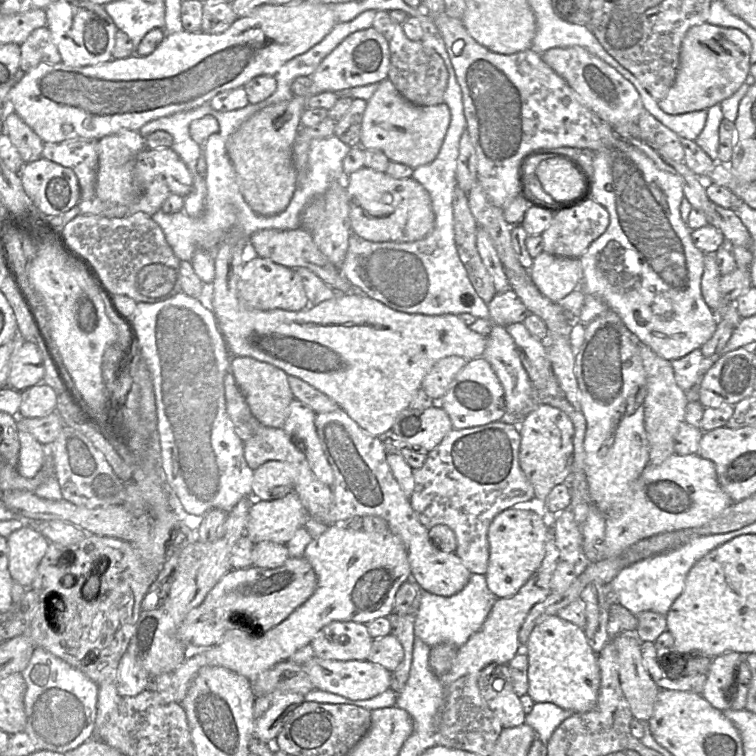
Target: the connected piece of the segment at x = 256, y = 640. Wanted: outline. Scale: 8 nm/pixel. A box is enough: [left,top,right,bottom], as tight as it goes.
[149,524,411,703]

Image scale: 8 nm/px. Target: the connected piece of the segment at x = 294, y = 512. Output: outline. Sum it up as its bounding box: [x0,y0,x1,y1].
[245,491,308,545]

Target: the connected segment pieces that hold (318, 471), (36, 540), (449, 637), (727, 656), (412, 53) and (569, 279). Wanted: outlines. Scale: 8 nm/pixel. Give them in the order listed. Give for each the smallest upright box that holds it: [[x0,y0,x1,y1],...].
[[282,398,334,487],[6,525,50,589],[415,574,498,648],[701,652,744,711],[373,11,449,106],[529,251,583,302]]

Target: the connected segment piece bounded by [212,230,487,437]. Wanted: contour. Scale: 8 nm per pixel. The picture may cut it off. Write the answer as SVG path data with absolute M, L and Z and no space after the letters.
M231 230L227 232L214 251L215 278L213 281L213 313L217 319L218 328L225 340L229 354L231 356L251 357L258 361L269 363L282 369L287 375L295 376L301 379L333 399L339 405L339 407L342 408L363 430L373 436L385 437L385 434L391 429L397 416L403 410L410 408L410 403L417 392L422 388L422 381L425 375L430 371L437 361L444 357L454 355L463 357L468 361L477 357L482 357L484 353L487 344L487 335L479 334L471 330L470 327L466 325L458 315L424 315L400 312L358 292L350 294L338 293L330 300L326 300L315 305L309 305L307 308L301 311L288 311L282 309L261 311L247 308L240 301L238 284L243 264L248 257L253 257L254 254L255 252L253 247L249 243L246 244L245 237L239 237Z

